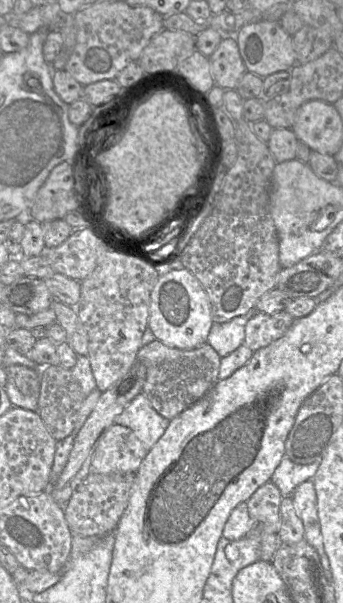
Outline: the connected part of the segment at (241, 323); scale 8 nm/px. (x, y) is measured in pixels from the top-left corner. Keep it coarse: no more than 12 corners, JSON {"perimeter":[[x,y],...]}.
{"perimeter":[[255,308],[226,323],[214,323],[207,338],[222,357],[245,342]]}

